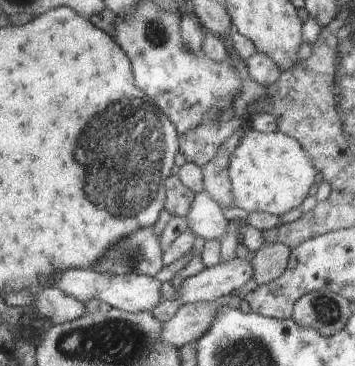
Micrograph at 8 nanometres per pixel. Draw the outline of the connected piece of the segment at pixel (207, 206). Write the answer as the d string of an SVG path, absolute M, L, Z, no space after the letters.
M206 191L195 194L186 219L193 233L205 241L220 242L229 227L229 221L224 217L221 206Z

